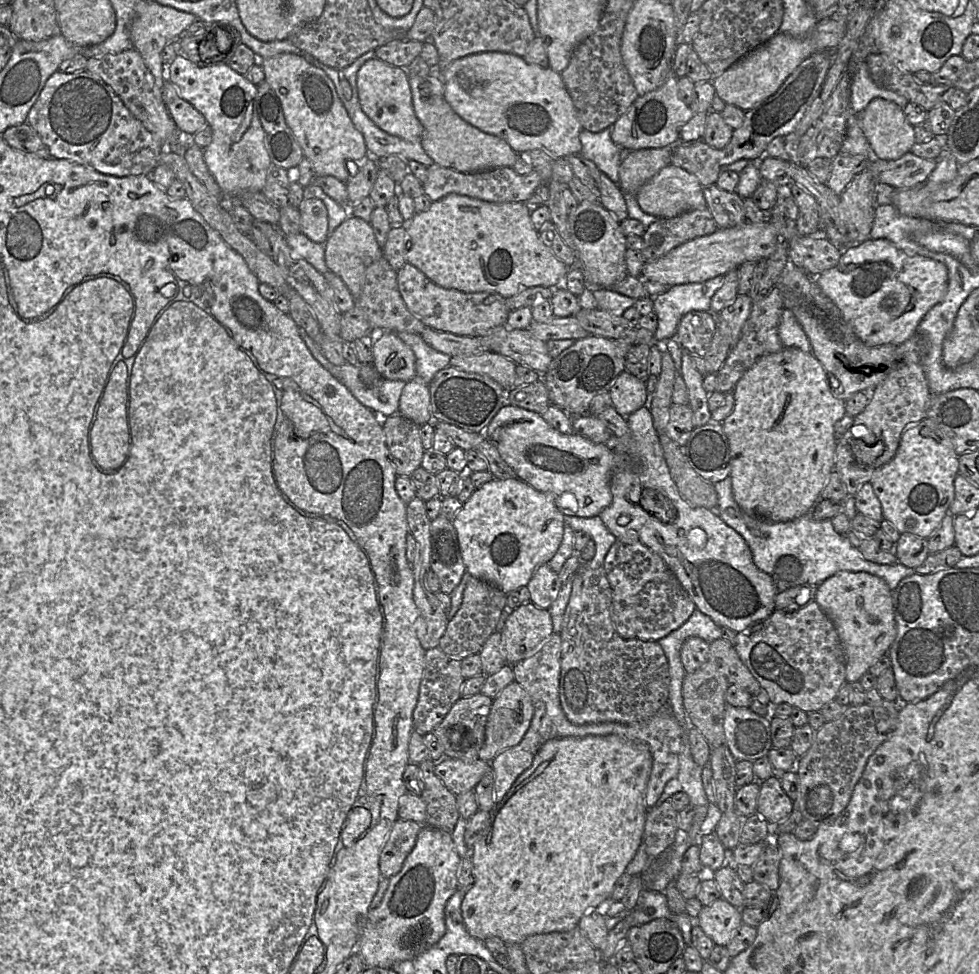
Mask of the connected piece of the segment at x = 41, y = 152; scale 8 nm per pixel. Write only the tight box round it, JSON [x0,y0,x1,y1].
[1,123,51,158]

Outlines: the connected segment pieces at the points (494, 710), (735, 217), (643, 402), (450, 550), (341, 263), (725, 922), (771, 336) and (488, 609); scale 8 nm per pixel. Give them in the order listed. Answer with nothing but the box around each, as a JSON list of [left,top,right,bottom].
[[478,681,533,761],[703,183,748,229],[609,370,648,417],[430,515,466,595],[325,215,382,305],[693,898,742,946],[715,286,784,392],[438,575,506,660]]

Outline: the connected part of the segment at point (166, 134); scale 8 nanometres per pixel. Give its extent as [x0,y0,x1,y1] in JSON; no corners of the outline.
[86,48,192,150]

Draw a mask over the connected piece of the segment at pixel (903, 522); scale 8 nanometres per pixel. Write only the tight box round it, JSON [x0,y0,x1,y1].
[869,417,959,539]

